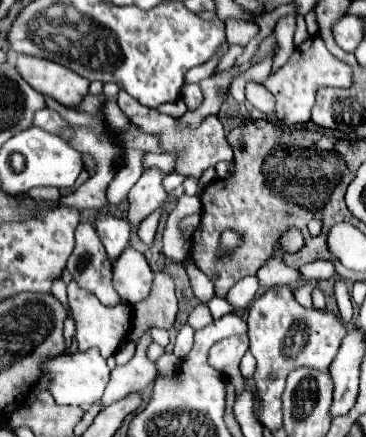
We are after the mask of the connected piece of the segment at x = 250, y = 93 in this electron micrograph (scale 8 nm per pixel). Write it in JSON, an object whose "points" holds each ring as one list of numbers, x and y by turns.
{"points":[[247,82,245,86,245,96,249,100,249,104,253,104,255,108,259,108,261,112,273,112,275,108,275,100,269,94,269,90,265,90,263,84,257,82]]}

